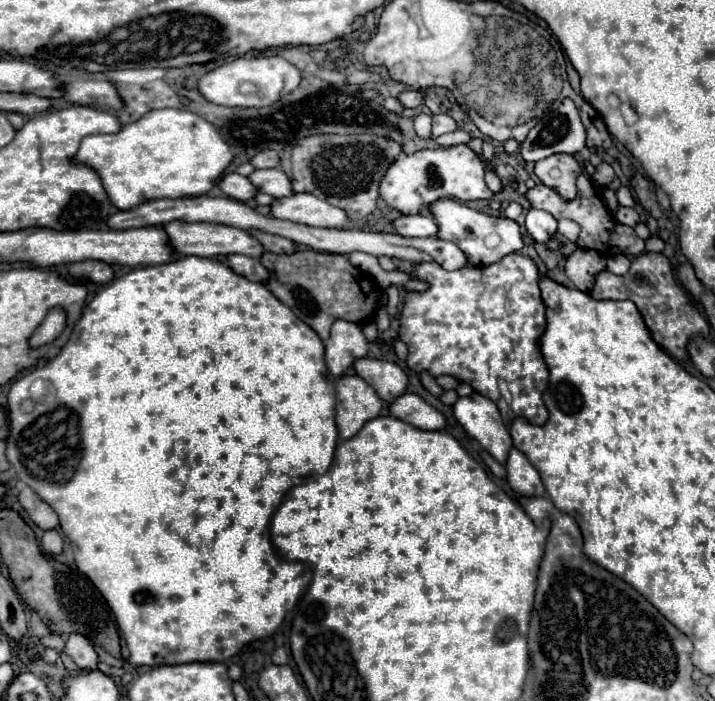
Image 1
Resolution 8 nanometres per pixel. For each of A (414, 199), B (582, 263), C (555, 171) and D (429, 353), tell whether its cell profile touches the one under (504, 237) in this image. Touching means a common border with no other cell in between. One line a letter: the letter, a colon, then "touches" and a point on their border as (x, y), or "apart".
A: touches (446, 198)
B: apart
C: apart
D: touches (493, 262)

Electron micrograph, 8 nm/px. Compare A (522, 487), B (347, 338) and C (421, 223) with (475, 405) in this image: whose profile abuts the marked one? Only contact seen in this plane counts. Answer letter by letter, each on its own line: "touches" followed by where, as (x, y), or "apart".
A: touches (507, 455)
B: apart
C: apart

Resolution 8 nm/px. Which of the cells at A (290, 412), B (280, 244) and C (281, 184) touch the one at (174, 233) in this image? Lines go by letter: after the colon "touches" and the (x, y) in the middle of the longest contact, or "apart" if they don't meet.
A: touches (197, 256)
B: touches (258, 239)
C: apart

